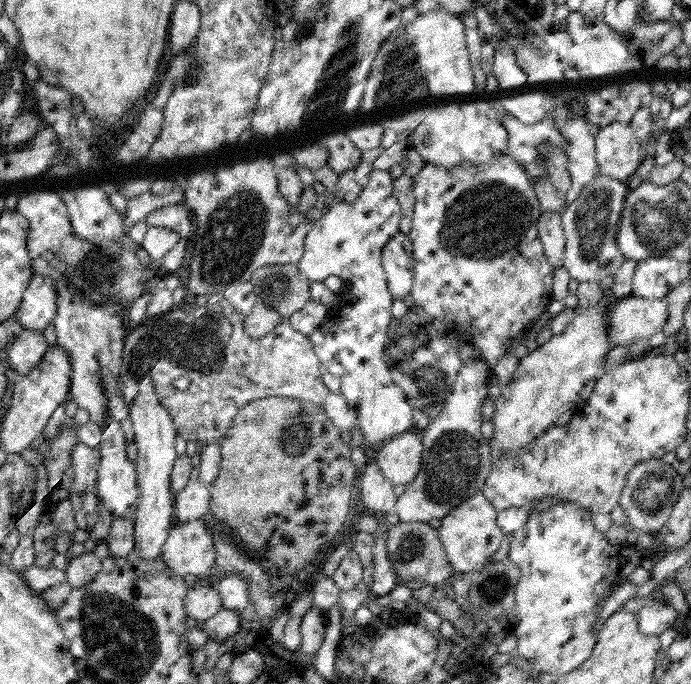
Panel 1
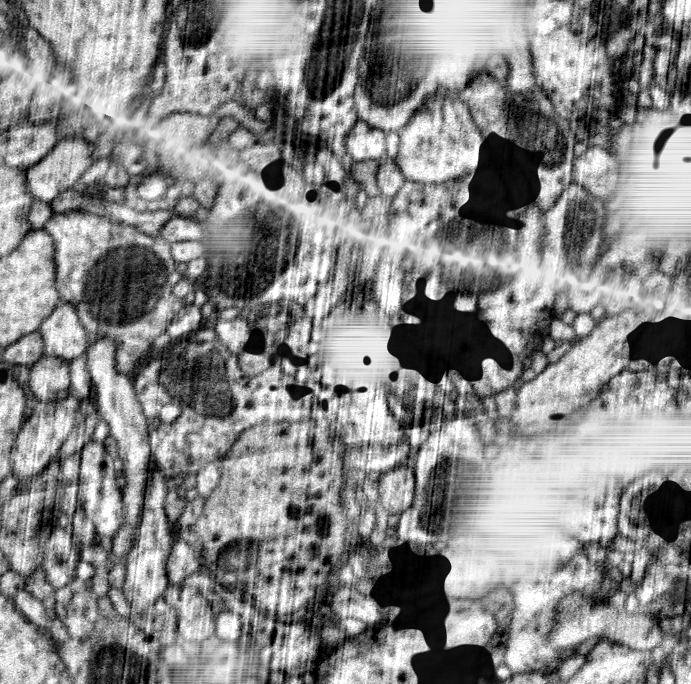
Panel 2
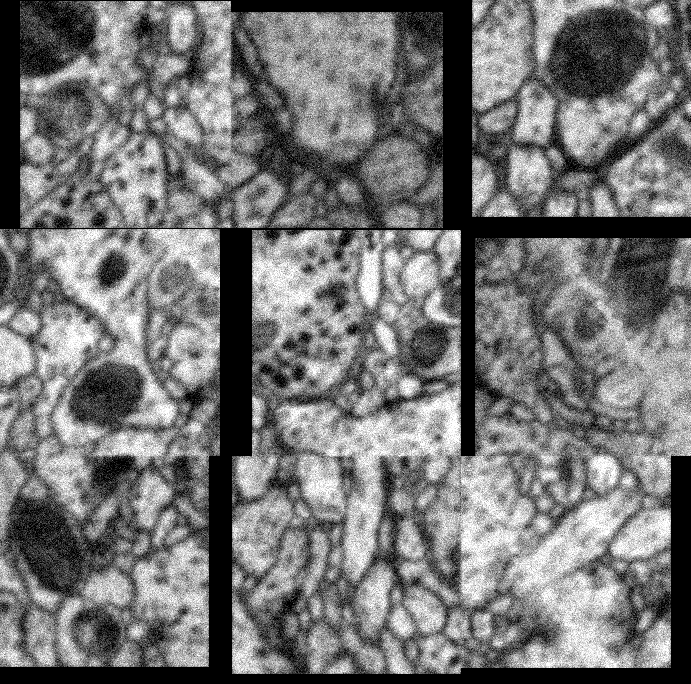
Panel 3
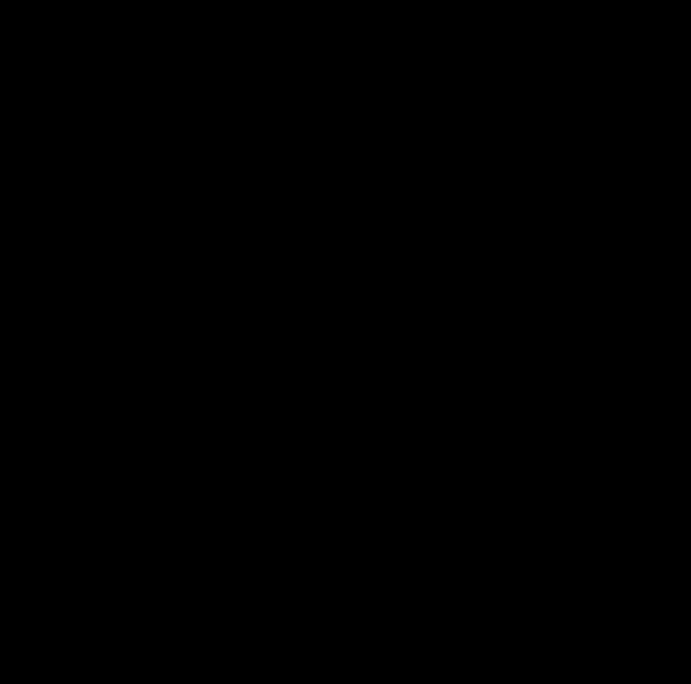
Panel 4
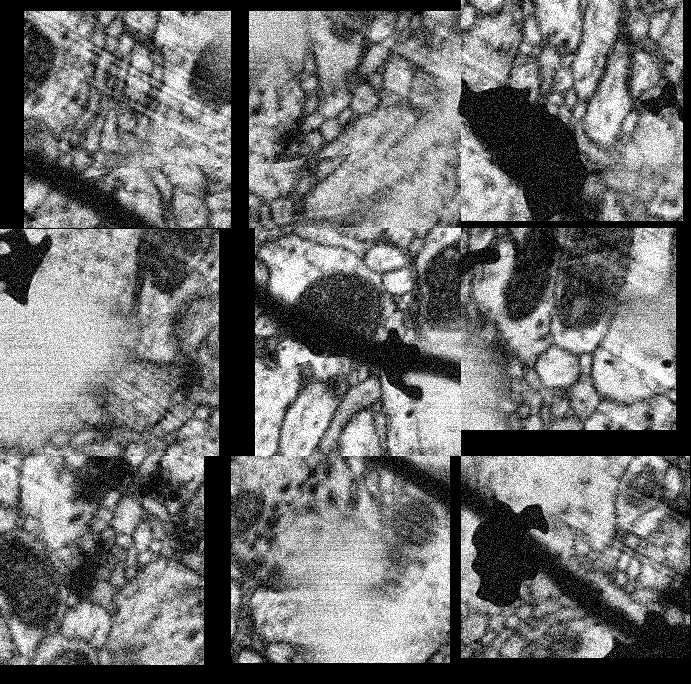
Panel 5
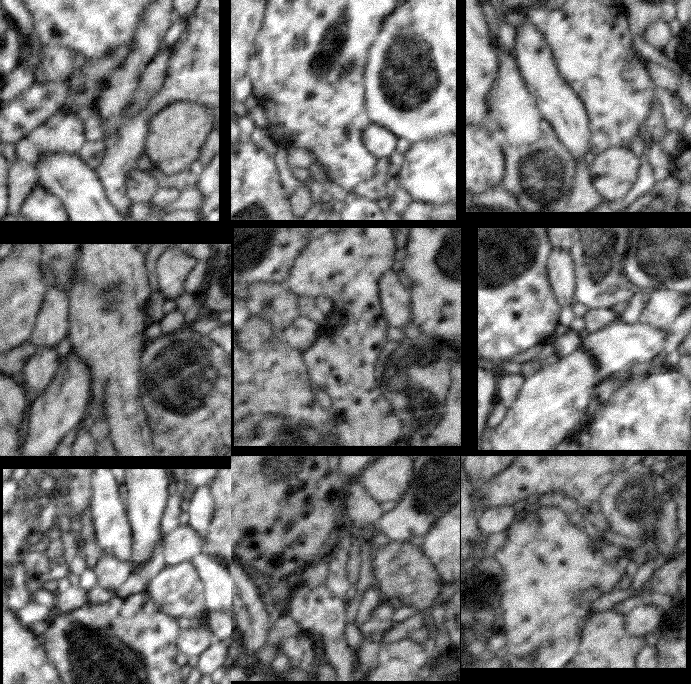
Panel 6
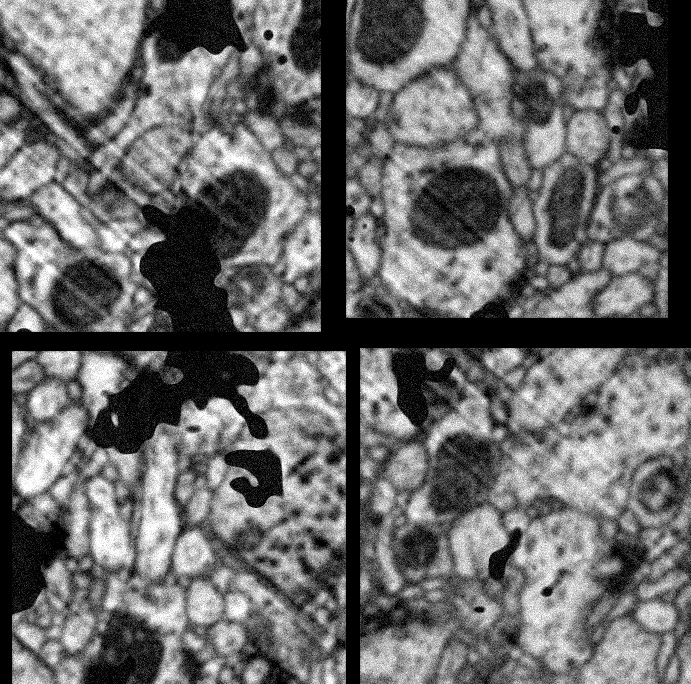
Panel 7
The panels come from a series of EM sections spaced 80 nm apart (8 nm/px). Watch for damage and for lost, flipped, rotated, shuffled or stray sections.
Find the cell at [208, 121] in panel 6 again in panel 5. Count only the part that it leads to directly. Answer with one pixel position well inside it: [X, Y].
[136, 398]

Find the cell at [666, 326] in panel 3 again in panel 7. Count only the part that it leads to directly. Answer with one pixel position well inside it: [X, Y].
[436, 109]

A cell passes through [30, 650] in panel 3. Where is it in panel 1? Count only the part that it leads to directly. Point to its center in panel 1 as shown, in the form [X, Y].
[551, 232]

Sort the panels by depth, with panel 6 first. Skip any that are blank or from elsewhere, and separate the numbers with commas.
6, 1, 7, 2, 5, 3

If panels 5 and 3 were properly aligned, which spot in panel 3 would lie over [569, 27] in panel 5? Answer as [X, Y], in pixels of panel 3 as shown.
[336, 503]

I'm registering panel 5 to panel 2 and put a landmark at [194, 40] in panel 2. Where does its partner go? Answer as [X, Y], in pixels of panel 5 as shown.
[164, 289]

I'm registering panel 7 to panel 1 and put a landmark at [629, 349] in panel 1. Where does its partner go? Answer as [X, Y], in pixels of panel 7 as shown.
[636, 356]

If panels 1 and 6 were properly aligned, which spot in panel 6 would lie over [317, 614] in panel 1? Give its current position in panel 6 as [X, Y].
[304, 630]

